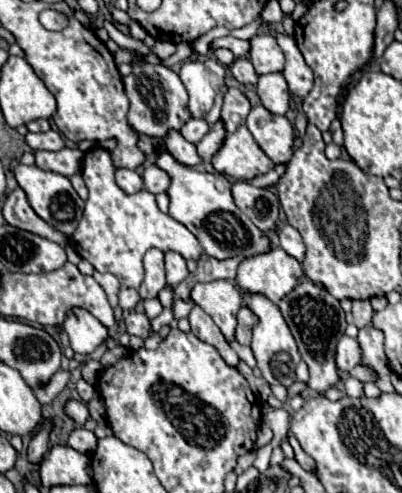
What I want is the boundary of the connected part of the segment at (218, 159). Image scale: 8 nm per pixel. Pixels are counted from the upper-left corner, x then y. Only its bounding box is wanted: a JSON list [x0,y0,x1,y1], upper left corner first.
[212,126,274,180]

